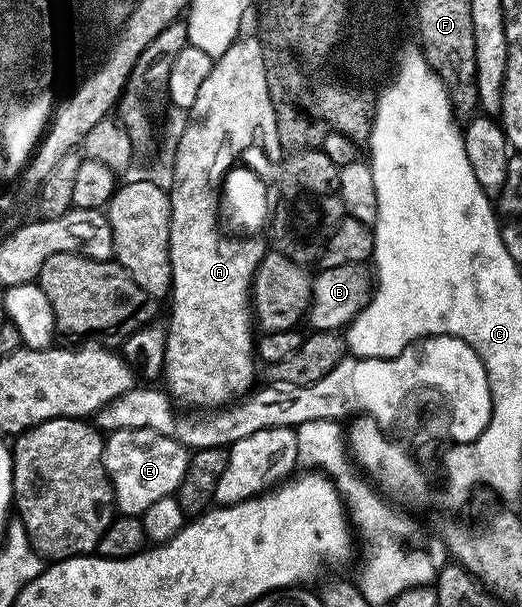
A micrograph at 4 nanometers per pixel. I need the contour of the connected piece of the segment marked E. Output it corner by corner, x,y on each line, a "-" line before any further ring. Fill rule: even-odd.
147,427
110,432
103,444
103,464
111,478
111,490
115,493
114,506
122,514
142,516
153,501
175,495
185,477
188,458
188,448
182,443

